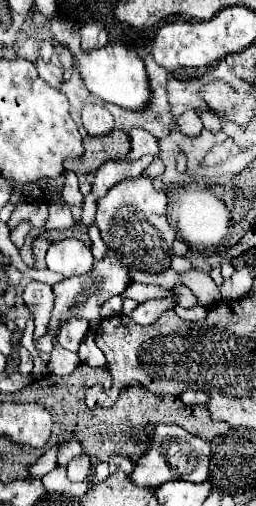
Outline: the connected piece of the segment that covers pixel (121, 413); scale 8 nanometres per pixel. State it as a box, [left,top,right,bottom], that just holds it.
[27,365,229,463]

